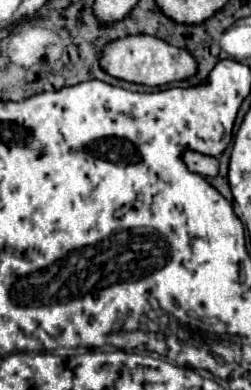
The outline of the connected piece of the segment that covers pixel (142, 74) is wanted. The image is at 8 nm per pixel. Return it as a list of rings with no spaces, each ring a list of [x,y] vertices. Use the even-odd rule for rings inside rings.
[[[140,34],[140,36],[126,36],[122,40],[106,44],[104,56],[102,56],[102,68],[110,76],[126,80],[126,82],[146,84],[146,86],[162,86],[162,84],[170,84],[170,82],[188,80],[190,76],[194,76],[198,72],[198,62],[186,50],[174,48],[160,38]]]

